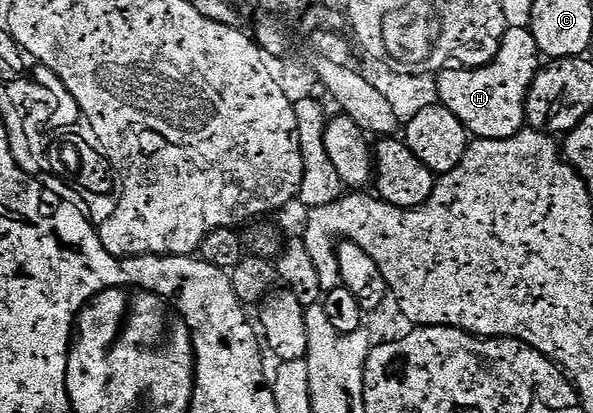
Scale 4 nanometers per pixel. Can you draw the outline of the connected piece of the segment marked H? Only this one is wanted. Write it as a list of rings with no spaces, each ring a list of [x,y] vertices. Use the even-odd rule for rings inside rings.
[[[511,25],[502,38],[502,47],[493,62],[477,68],[447,68],[437,75],[440,102],[460,119],[475,139],[511,138],[521,134],[528,122],[527,99],[530,96],[530,86],[540,69],[538,58],[540,59],[540,51],[534,33],[526,26]]]

